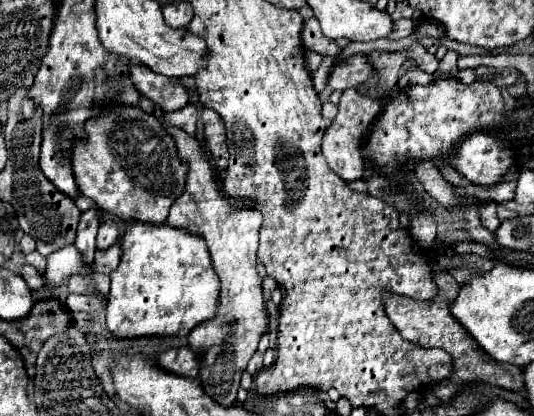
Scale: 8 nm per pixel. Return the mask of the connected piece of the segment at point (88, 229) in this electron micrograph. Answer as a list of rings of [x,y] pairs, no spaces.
[[[89,209],[85,213],[81,213],[81,221],[77,227],[77,239],[75,239],[75,247],[81,255],[81,259],[85,263],[91,263],[95,257],[95,237],[97,237],[97,229],[99,229],[99,217],[95,213],[95,209]]]

